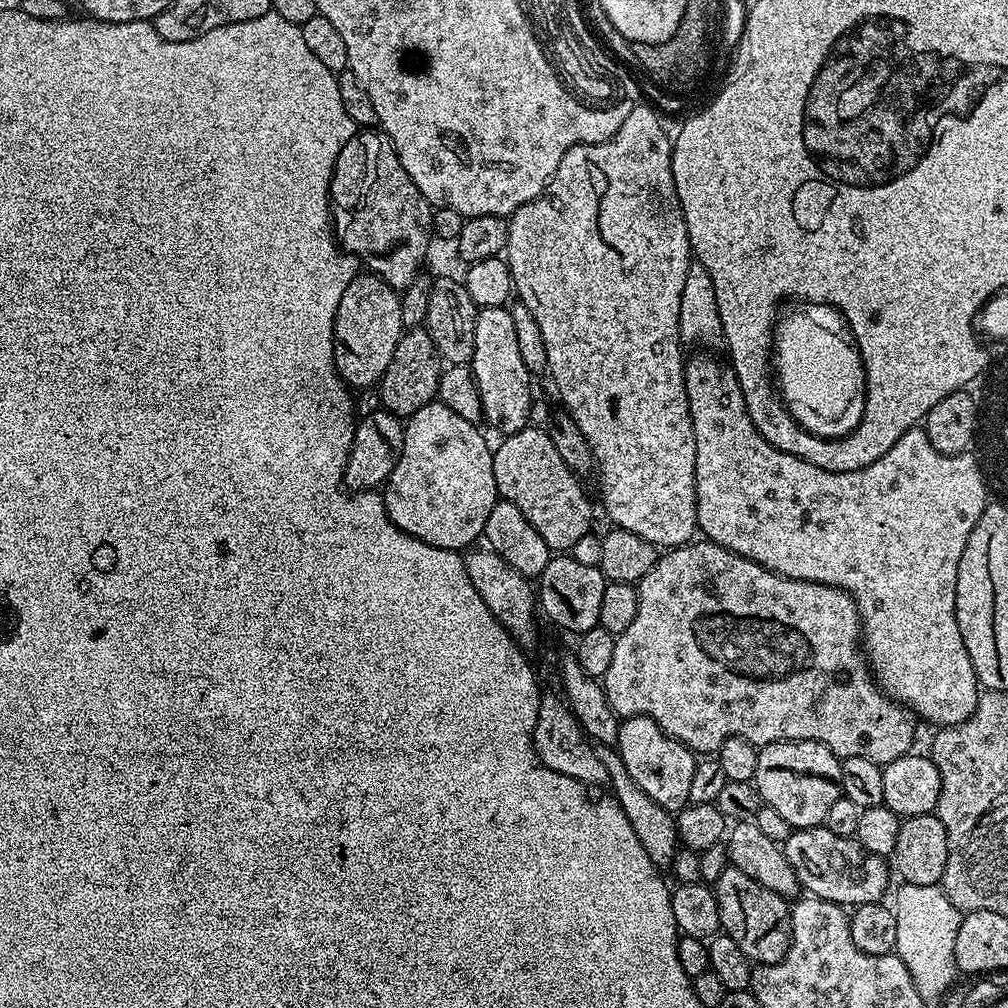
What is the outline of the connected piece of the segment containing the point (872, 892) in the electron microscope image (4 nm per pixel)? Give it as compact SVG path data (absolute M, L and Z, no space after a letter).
M826 827L797 828L782 847L805 893L841 906L878 904L885 899L890 864L883 856L870 856L855 838L839 836Z

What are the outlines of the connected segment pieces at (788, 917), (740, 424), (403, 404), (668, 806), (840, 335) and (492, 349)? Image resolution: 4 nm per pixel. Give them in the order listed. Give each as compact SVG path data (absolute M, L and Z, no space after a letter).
M731 866L718 878L714 891L723 935L734 938L753 965L776 964L786 958L792 945L792 910L785 897L766 890L762 882L754 882L750 874Z
M696 356L693 360L691 357L684 366L686 398L696 443L696 527L702 533L703 539L713 540L718 546L729 548L739 556L750 558L766 570L777 572L779 576L795 580L813 580L849 592L854 598L856 609L860 611L862 647L880 689L899 704L903 704L905 708L912 709L921 721L929 720L930 723L936 724L935 726L966 722L966 718L970 718L970 714L974 714L978 706L982 689L976 680L970 654L966 654L966 642L962 642L962 634L958 634L956 587L958 562L962 562L964 536L970 534L970 530L974 530L978 518L982 518L982 510L985 506L982 492L977 488L976 464L972 464L968 456L960 456L960 460L944 460L944 456L939 456L938 450L930 446L930 438L920 426L906 430L906 434L902 434L902 438L898 438L898 442L894 442L894 446L890 446L890 450L886 450L886 454L882 454L878 462L870 462L870 466L862 470L831 472L807 464L794 454L770 446L770 442L762 438L758 426L754 426L746 410L746 398L742 394L734 370L723 359L720 360L711 360L708 356Z
M423 327L405 331L398 346L394 346L394 358L390 358L390 366L386 366L386 374L378 385L384 403L383 411L407 418L422 410L422 406L433 403L437 399L441 371L442 359L431 334Z
M629 716L621 719L618 742L615 751L620 751L620 760L633 782L656 804L666 812L678 812L689 803L690 785L698 763L697 753L687 748L682 742L673 740L654 722L654 718L645 716Z
M800 302L795 305L797 307L793 312L788 312L779 317L774 324L774 384L778 389L779 399L784 401L784 406L789 417L792 416L797 420L799 427L803 431L810 433L811 436L823 436L825 440L835 440L837 436L849 436L862 422L862 414L864 413L864 394L866 384L863 379L844 380L844 375L859 377L864 371L864 364L860 360L860 349L856 347L856 340L852 337L852 332L848 329L848 324L844 321L843 316L837 308L832 308L828 304L814 304L811 302Z
M507 307L479 309L470 367L476 379L478 394L482 398L483 423L497 428L504 436L529 427L534 376L528 371L526 362L522 362L522 353L518 351L518 337L514 331L514 318L510 318Z

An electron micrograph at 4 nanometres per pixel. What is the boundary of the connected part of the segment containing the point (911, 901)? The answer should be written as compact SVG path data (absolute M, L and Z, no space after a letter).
M901 883L896 892L896 947L895 955L910 970L918 994L929 1006L936 1003L948 992L948 987L958 977L956 959L954 958L954 938L958 938L958 926L962 913L956 909L954 902L940 884L934 886L914 886Z

